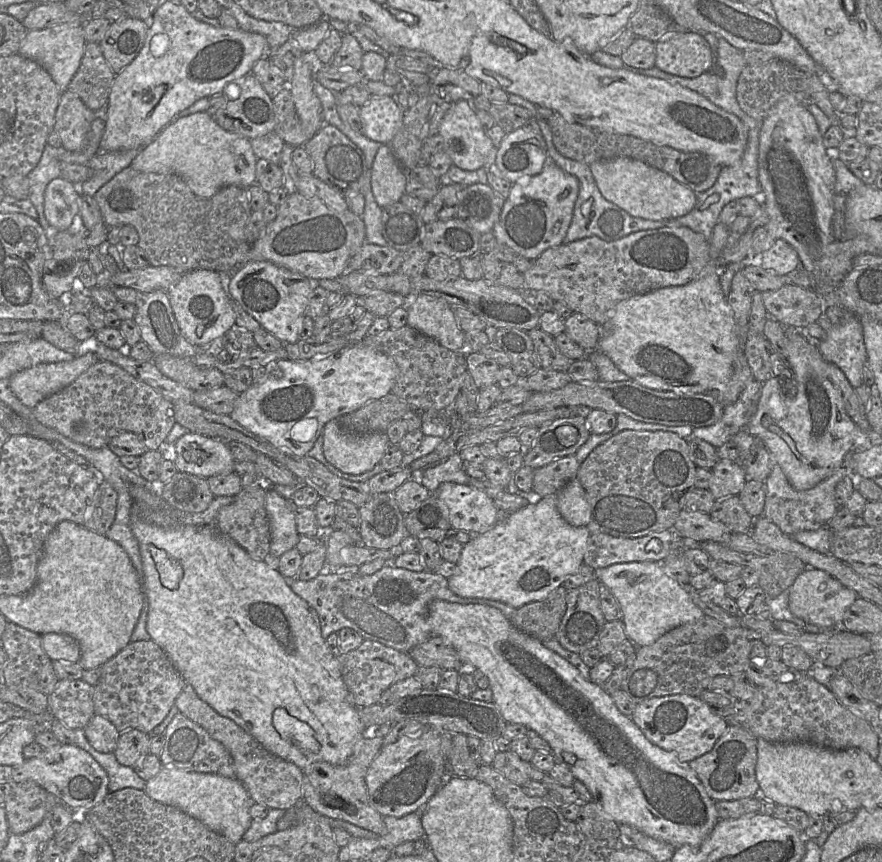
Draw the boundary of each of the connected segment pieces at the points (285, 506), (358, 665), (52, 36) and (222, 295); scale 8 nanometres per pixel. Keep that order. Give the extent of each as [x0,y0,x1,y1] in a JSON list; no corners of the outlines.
[[265,488,299,557],[336,639,417,707],[18,24,86,92],[167,269,236,347]]

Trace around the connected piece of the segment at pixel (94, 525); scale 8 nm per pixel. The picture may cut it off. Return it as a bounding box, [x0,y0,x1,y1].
[82,479,117,535]

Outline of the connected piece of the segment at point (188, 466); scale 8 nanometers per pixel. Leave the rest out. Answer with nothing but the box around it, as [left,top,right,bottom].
[174,432,235,479]

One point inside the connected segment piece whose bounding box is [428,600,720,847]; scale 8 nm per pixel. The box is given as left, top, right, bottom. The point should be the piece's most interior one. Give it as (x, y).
(635, 782)

